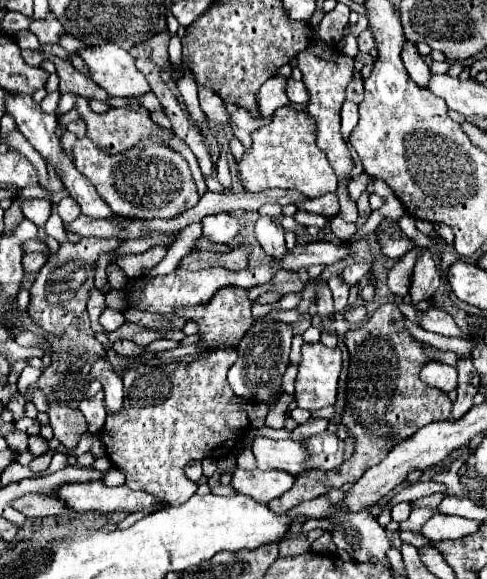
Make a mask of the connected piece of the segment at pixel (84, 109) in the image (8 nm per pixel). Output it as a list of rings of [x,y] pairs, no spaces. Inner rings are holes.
[[[77,95],[77,101],[75,101],[75,109],[79,111],[80,118],[87,124],[87,137],[97,143],[103,151],[107,153],[121,153],[121,151],[127,151],[131,147],[135,147],[139,143],[141,137],[147,137],[147,135],[155,135],[159,141],[163,141],[163,131],[151,121],[149,117],[149,111],[145,109],[139,109],[139,111],[133,111],[129,107],[119,107],[119,109],[109,109],[107,113],[95,113],[91,111],[89,107],[89,101],[81,95]]]

